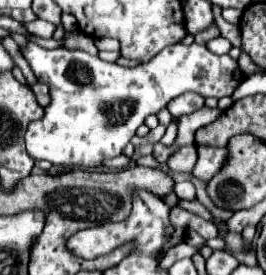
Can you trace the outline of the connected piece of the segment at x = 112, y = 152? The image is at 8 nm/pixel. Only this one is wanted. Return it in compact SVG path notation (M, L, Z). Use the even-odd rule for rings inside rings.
M28 40L26 46L20 48L20 54L30 64L36 78L50 88L52 102L44 110L44 118L30 122L26 130L26 150L34 160L48 160L54 166L74 166L74 168L98 168L102 160L120 156L124 146L130 142L130 138L136 134L138 126L144 122L148 114L158 114L172 98L184 94L184 92L198 92L202 96L232 96L232 92L238 88L238 84L244 80L244 74L238 68L238 62L234 62L228 54L218 56L212 54L206 46L200 44L174 44L170 48L164 48L158 56L154 56L150 62L140 64L136 68L126 68L118 64L104 62L88 52L76 52L68 48L58 50L46 50L38 46L36 42ZM126 104L130 106L128 114L118 112L118 106Z

